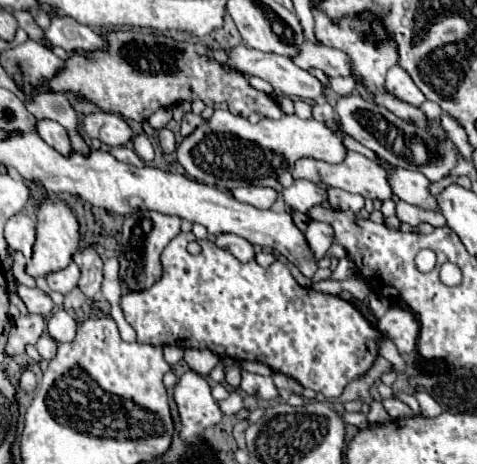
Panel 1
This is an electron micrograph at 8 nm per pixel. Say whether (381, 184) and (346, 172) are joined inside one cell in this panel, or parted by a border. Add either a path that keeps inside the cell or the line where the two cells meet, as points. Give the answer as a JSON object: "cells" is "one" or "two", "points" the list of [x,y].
{"cells":"one","points":[[368,175]]}

